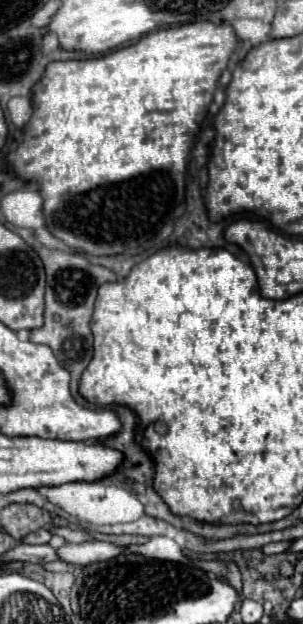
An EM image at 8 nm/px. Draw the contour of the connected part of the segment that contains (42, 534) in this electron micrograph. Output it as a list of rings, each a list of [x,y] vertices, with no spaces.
[[[42,527],[42,529],[38,529],[36,533],[26,535],[22,541],[24,541],[24,543],[32,543],[32,545],[36,545],[36,543],[40,545],[40,543],[48,543],[50,537],[52,537],[52,533],[50,533],[46,527]]]

